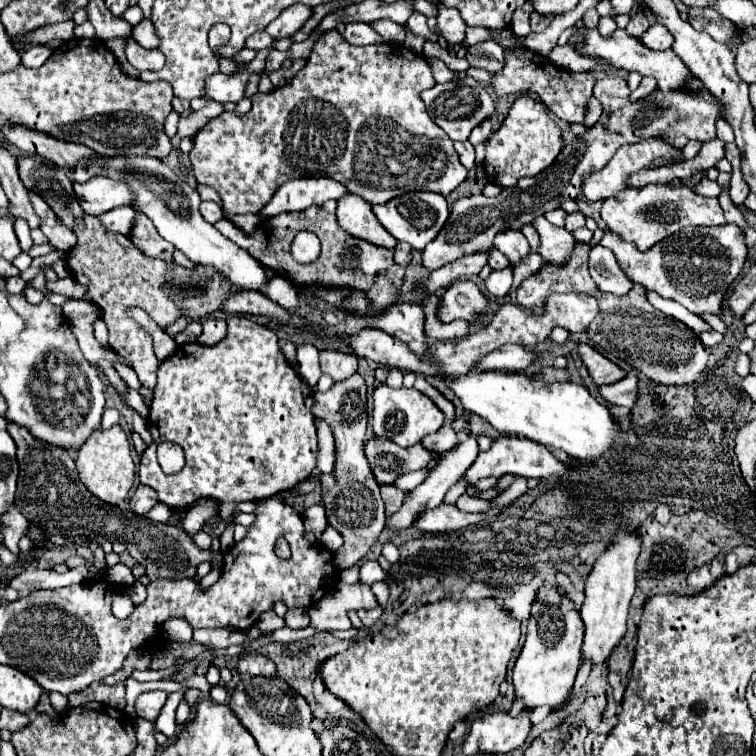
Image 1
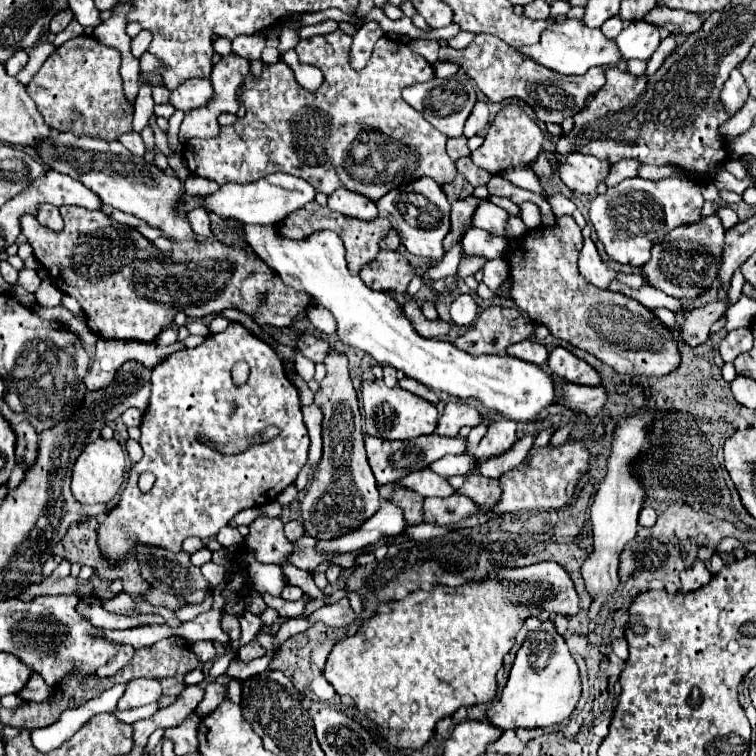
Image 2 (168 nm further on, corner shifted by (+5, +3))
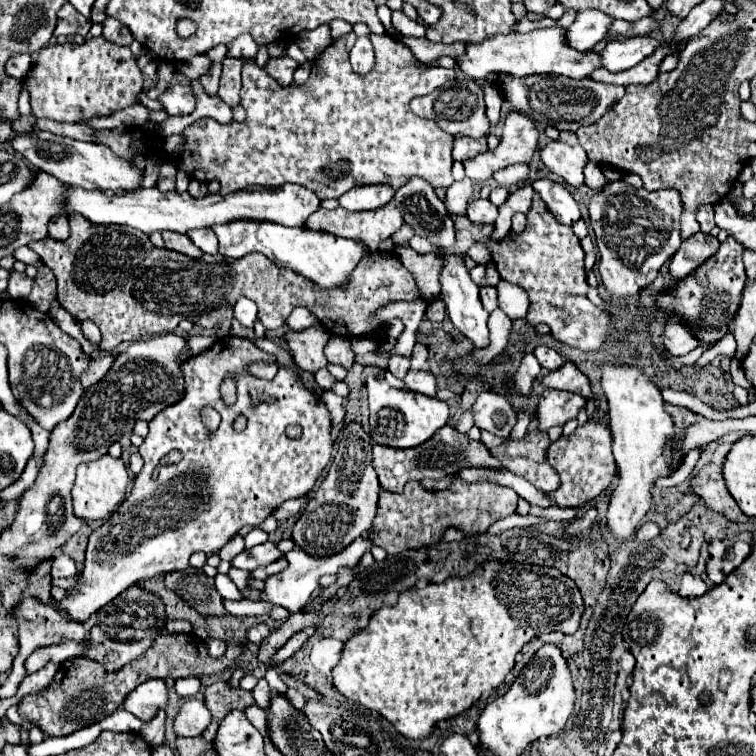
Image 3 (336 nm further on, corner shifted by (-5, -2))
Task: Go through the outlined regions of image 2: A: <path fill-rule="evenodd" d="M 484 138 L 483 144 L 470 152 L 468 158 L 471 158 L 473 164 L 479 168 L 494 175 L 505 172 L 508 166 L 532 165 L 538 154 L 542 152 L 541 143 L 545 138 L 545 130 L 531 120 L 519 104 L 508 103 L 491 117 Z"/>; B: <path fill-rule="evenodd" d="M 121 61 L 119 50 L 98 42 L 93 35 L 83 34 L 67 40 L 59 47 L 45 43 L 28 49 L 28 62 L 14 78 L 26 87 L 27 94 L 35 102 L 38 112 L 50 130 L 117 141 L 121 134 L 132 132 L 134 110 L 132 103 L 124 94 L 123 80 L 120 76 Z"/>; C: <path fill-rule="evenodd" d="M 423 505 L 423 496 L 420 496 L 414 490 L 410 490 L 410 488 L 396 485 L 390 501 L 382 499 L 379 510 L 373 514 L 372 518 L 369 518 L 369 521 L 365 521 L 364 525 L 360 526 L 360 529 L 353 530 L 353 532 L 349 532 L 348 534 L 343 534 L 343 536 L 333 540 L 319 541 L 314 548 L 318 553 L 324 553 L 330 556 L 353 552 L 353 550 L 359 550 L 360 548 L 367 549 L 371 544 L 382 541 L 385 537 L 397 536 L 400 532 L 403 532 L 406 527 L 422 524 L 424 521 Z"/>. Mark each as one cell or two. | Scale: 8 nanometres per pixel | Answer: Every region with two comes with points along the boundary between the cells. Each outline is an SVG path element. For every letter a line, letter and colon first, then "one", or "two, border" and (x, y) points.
A: one
B: two, border (56, 47), (45, 58), (26, 87)
C: two, border (389, 502), (397, 505), (403, 512), (406, 526)

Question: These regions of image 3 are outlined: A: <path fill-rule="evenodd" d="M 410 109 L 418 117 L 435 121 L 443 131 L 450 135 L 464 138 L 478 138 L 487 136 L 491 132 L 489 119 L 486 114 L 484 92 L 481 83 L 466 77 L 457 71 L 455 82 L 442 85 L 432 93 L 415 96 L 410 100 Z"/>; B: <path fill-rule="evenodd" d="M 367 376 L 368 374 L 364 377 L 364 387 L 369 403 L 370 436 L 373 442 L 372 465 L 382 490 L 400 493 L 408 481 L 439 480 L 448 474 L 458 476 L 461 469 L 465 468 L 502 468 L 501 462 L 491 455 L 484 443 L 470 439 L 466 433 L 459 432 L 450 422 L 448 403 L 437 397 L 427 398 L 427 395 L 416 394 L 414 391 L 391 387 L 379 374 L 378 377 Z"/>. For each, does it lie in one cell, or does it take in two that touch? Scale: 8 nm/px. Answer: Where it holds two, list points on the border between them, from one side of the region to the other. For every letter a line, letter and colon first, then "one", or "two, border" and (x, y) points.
A: one
B: two, border (449, 422), (421, 444), (415, 446), (399, 448), (373, 443)

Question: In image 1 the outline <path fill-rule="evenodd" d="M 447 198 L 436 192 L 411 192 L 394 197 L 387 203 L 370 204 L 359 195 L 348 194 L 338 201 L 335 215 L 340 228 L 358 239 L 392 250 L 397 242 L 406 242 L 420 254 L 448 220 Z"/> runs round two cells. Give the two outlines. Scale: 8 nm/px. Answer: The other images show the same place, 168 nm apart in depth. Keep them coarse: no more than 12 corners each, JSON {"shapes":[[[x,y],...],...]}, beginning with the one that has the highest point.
{"shapes":[[[411,192],[371,208],[420,254],[448,220],[447,198]],[[348,194],[337,205],[346,233],[385,249],[397,240],[368,201]]]}

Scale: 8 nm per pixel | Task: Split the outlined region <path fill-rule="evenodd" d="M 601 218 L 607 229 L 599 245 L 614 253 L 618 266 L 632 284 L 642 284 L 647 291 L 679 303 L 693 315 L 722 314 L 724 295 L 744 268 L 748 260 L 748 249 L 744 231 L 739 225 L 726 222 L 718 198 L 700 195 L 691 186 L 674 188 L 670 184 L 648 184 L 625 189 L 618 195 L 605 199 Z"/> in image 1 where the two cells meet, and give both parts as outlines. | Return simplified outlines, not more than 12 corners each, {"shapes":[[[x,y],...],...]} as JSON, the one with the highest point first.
{"shapes":[[[648,184],[604,200],[610,232],[646,252],[726,223],[718,198]],[[739,225],[689,226],[641,252],[599,245],[632,284],[722,314],[748,260]]]}

